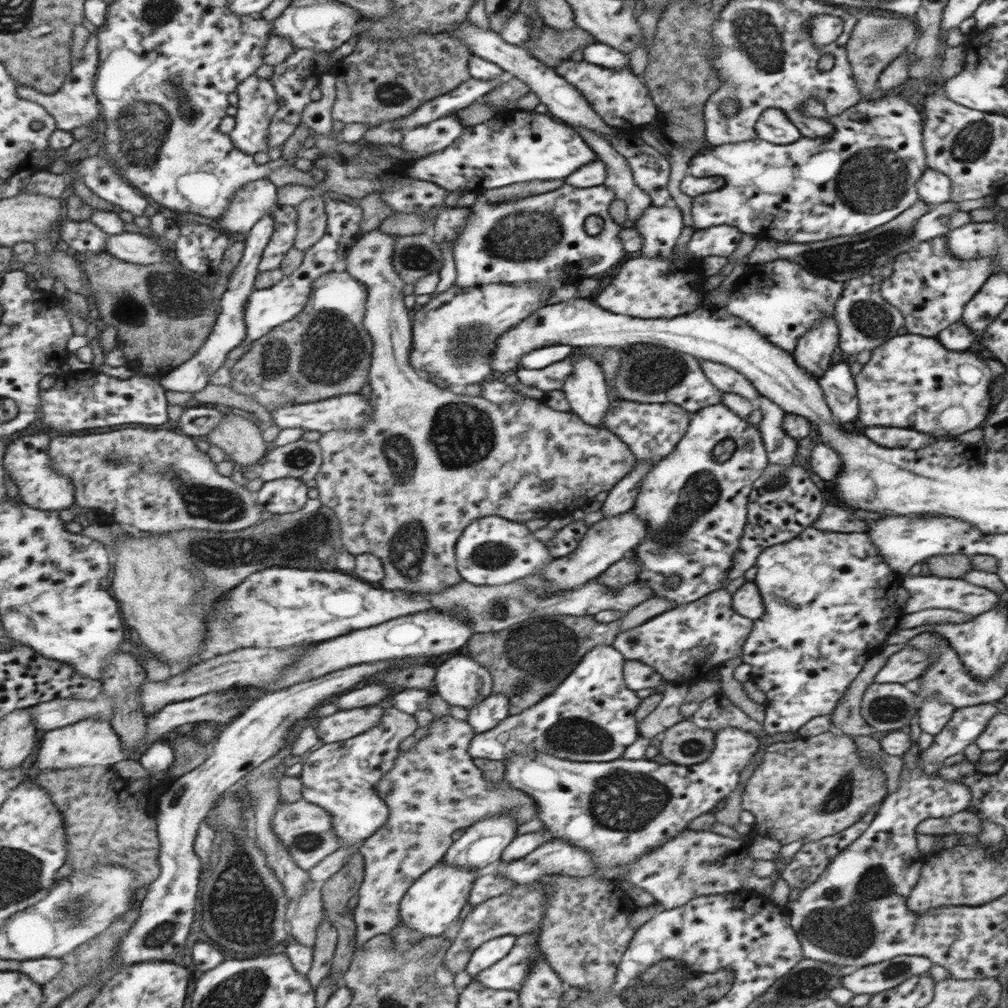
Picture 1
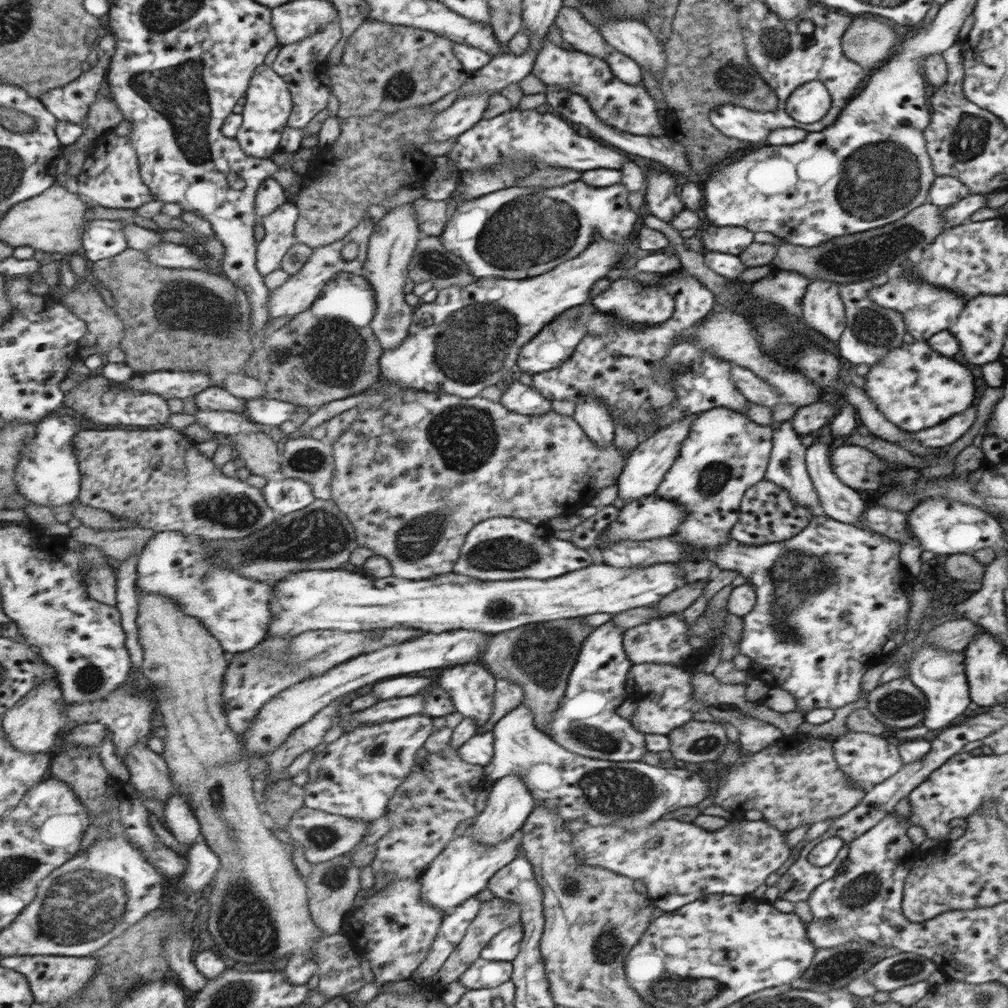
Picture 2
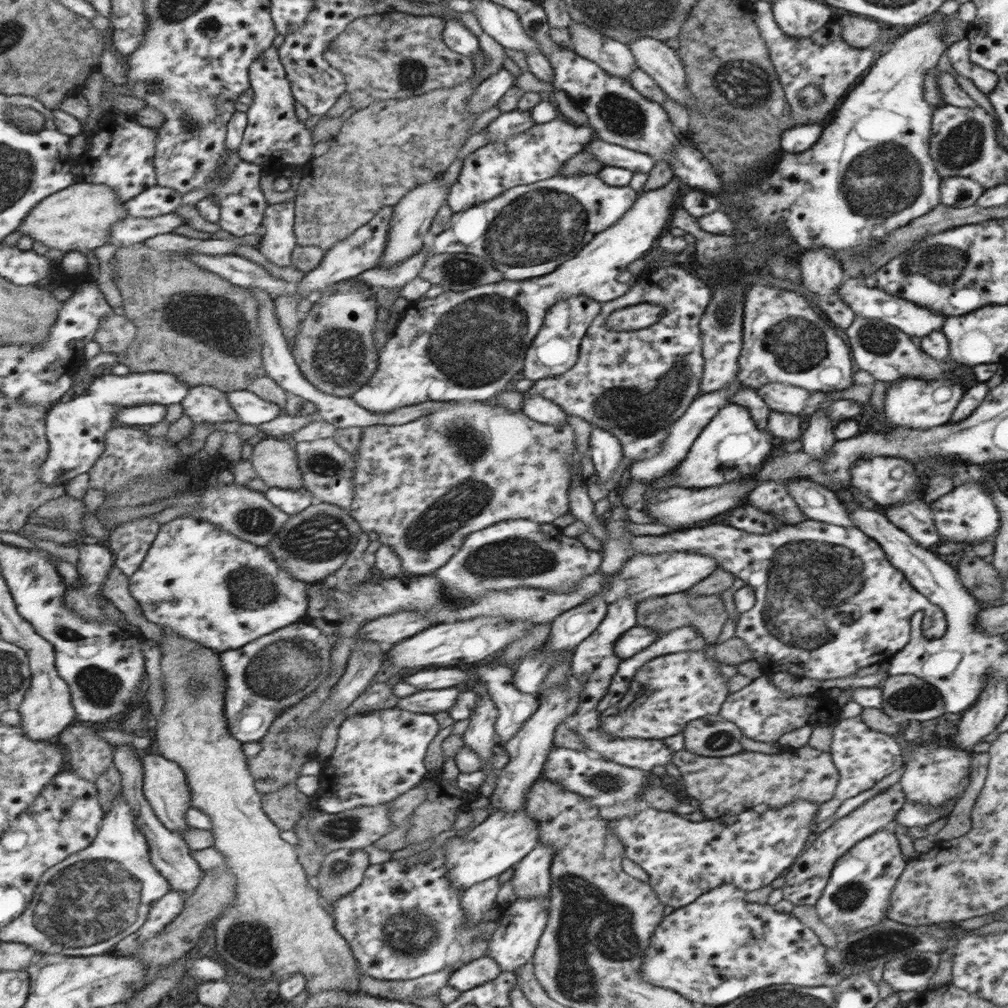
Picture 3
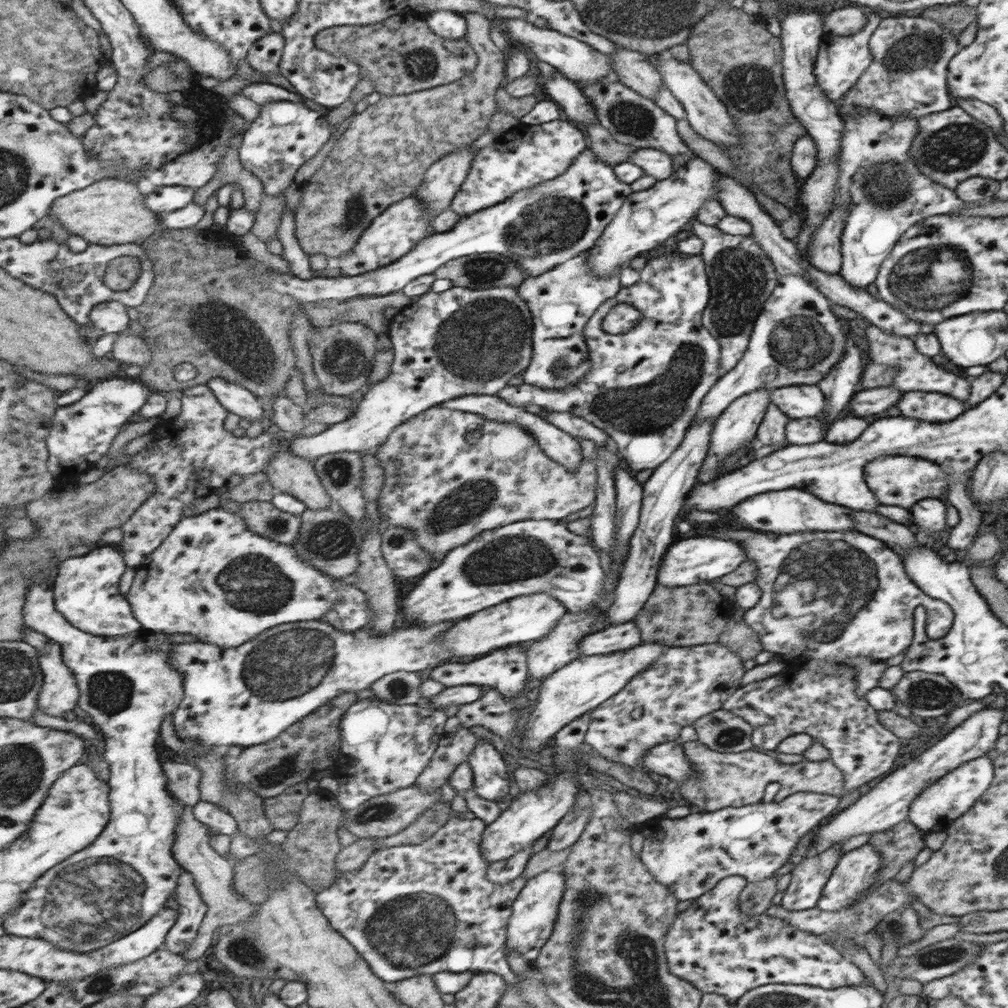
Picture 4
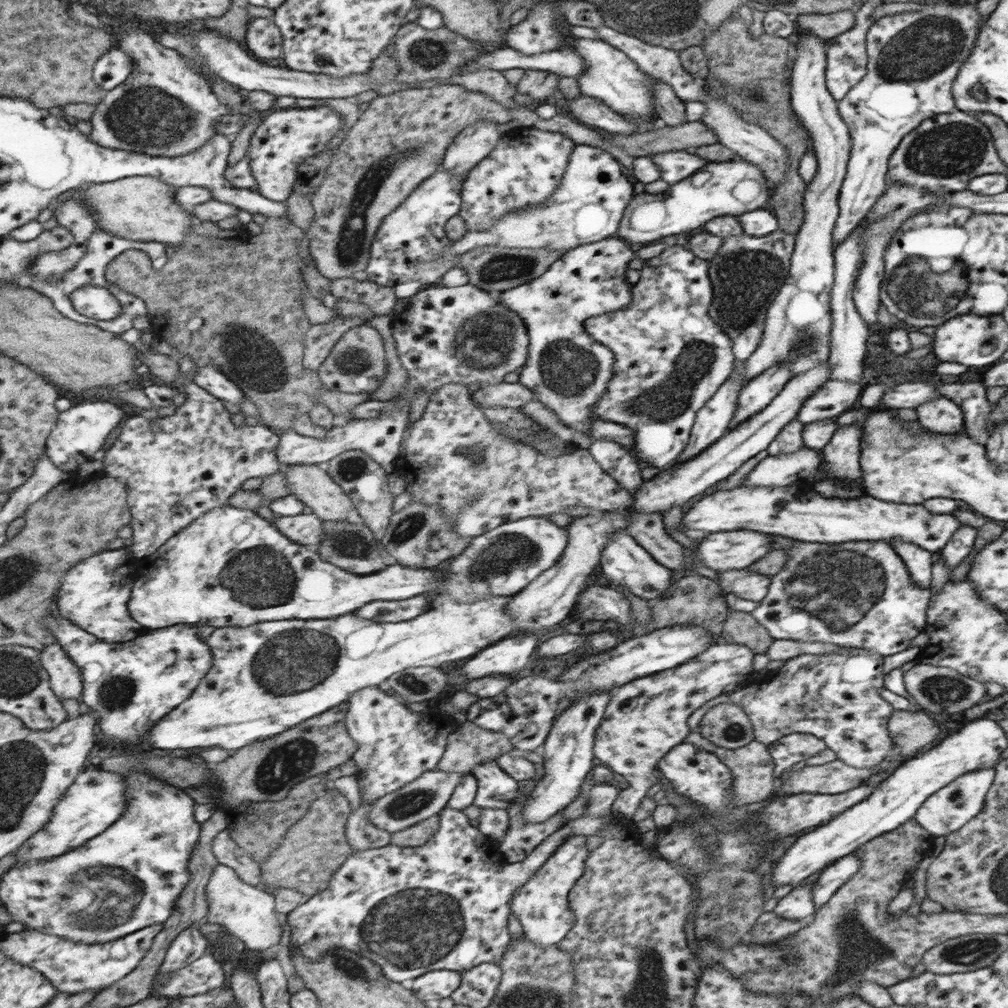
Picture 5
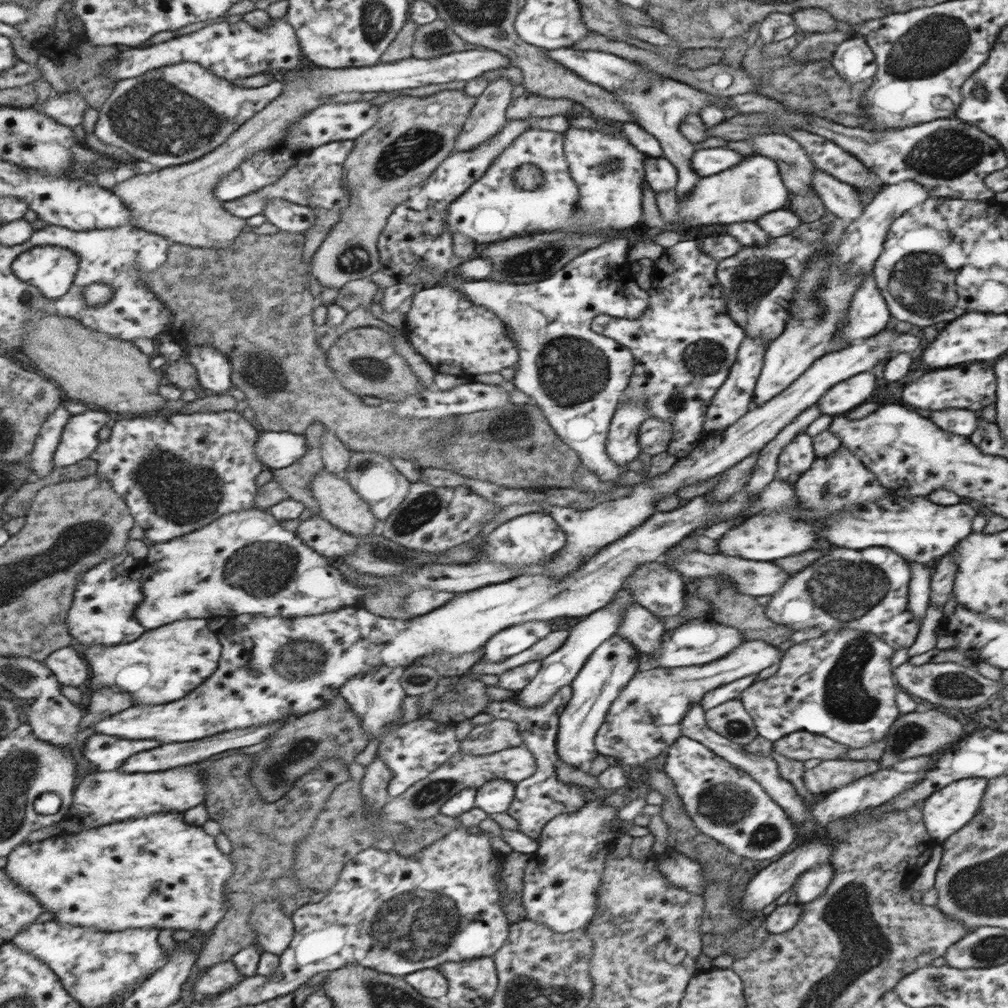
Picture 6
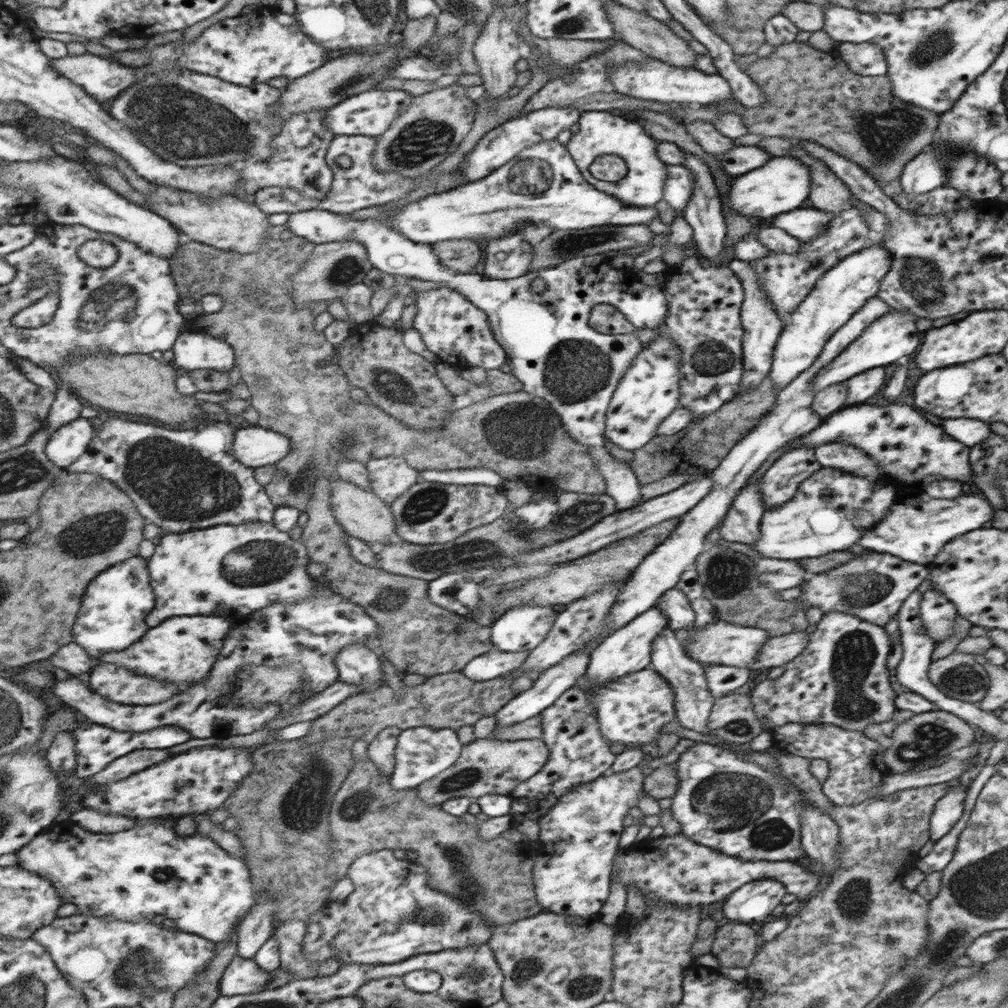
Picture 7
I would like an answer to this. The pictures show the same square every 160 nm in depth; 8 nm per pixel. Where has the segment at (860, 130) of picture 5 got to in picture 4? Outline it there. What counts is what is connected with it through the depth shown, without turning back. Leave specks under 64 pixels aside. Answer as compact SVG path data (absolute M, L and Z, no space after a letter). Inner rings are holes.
M922 15L911 18L885 18L883 26L870 35L869 48L873 61L859 78L857 85L837 103L838 114L842 119L850 119L859 109L875 111L884 117L911 117L917 120L931 113L941 113L953 106L949 87L946 85L946 74L949 63L960 52L959 38L951 31L945 31L941 25L932 23ZM838 206L813 234L813 242L809 246L809 261L817 270L835 274L840 269L840 242L847 213L848 210L844 206Z

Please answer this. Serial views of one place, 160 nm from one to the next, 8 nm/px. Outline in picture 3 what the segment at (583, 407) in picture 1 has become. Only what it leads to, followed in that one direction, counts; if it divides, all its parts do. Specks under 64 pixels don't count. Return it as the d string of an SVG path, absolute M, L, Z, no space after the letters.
M595 426L590 431L588 454L600 483L613 474L617 463L623 459L619 441L610 432Z

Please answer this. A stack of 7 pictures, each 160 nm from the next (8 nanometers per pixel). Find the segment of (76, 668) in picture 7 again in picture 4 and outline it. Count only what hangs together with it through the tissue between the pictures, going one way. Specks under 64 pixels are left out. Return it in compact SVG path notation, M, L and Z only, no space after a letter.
M26 628L25 640L35 647L43 659L45 684L38 698L43 714L49 716L65 716L80 701L82 691L78 687L78 679L74 671L67 666L62 655L62 647L45 634Z

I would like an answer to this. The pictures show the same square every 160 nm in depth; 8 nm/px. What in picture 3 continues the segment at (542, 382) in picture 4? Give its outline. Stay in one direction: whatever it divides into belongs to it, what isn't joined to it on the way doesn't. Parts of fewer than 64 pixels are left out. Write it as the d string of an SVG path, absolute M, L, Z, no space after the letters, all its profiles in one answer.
M577 295L563 299L545 316L545 323L526 350L522 362L522 378L538 381L547 377L557 377L569 371L578 360L579 340L597 313L601 304L587 295Z

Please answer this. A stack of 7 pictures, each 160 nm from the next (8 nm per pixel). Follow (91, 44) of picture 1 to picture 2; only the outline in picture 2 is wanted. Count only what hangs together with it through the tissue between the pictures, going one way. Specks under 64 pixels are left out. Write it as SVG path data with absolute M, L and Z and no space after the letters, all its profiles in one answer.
M111 32L104 34L98 41L98 48L96 49L98 60L97 63L91 67L90 71L85 71L82 78L77 78L75 82L71 82L67 87L56 87L55 90L43 94L39 98L42 104L47 107L58 120L65 122L72 122L73 124L81 124L83 120L87 120L90 108L93 103L97 103L98 93L103 88L107 81L107 72L111 66L111 60L117 52L117 39Z

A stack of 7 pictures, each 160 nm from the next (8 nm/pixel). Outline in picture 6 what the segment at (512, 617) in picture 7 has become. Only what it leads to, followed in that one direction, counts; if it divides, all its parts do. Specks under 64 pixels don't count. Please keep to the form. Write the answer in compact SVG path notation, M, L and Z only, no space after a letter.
M531 620L510 626L499 631L482 647L484 650L482 658L489 662L499 662L515 656L542 641L543 636L549 635L550 632L545 620Z

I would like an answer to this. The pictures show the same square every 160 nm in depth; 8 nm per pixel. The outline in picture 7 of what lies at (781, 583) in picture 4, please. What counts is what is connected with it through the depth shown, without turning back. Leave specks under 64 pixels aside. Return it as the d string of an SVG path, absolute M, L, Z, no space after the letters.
M863 552L837 568L814 574L811 580L799 585L801 594L796 601L810 606L818 606L822 614L826 612L847 612L865 622L873 622L883 627L896 616L909 594L921 584L926 577L925 565L906 562L894 554Z

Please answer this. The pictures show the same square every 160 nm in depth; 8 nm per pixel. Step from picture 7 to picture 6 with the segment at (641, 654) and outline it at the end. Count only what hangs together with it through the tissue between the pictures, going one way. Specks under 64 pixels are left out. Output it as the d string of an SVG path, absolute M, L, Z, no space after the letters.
M611 636L601 642L587 657L575 678L570 682L571 693L562 713L558 716L558 734L554 750L558 758L569 766L581 769L581 764L591 763L597 756L593 750L593 736L605 724L610 705L619 697L621 690L630 682L638 668L639 652L619 636Z

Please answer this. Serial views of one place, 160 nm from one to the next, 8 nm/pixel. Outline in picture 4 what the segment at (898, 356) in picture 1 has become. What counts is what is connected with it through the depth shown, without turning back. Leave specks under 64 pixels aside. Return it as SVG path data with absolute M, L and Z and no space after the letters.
M907 392L903 394L903 402L899 402L897 410L905 418L929 423L946 423L959 417L963 412L963 406L959 399L945 394Z

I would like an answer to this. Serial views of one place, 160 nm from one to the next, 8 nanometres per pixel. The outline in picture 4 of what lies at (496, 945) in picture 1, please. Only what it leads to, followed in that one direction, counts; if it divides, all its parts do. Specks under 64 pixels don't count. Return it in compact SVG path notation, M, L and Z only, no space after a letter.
M559 868L548 869L526 880L512 907L511 920L506 932L506 952L514 950L528 962L537 958L553 932L558 906L565 890L565 880L565 874Z

